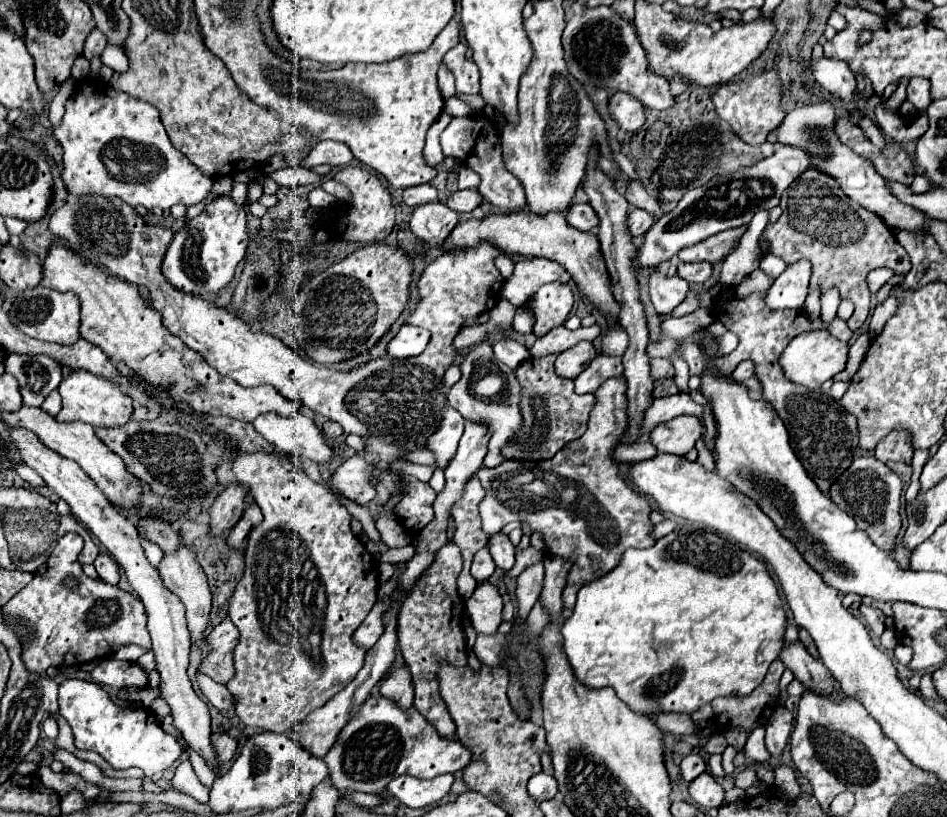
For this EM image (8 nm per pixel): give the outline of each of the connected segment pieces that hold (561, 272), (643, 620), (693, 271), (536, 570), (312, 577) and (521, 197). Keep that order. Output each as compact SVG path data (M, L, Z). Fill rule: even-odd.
M527 258L515 264L513 276L505 282L501 296L509 300L513 306L525 306L533 292L541 288L541 284L549 282L569 282L571 276L557 262L547 258Z
M679 526L679 530L673 530L665 538L659 538L657 544L651 548L645 548L645 550L629 548L625 552L625 558L621 560L621 564L613 572L609 572L609 576L603 576L601 580L597 580L597 584L585 584L585 588L581 588L581 592L579 592L573 616L569 620L565 620L561 634L565 640L563 642L565 654L573 666L573 672L579 678L579 682L583 682L591 688L613 686L617 696L631 710L635 710L639 714L649 714L649 712L693 714L695 710L699 710L703 704L715 700L717 696L751 694L763 682L763 678L769 670L769 664L779 656L785 630L787 630L787 616L785 616L783 602L779 598L773 578L769 576L769 572L761 560L751 556L747 550L739 550L731 542L727 548L727 540L713 532L707 532L703 528L693 528L693 526Z
M679 262L677 266L677 274L687 280L687 282L695 282L695 284L701 284L705 280L709 280L711 276L711 264L705 264L705 262L695 262L695 264L685 264L685 262Z
M543 562L527 567L517 577L517 616L527 620L533 604L539 600L539 592L543 586Z
M217 436L217 440L235 478L249 484L249 492L253 492L263 512L263 522L253 528L253 536L249 534L245 574L229 600L227 616L241 632L241 638L235 648L235 676L227 682L227 688L235 698L235 712L247 728L289 736L293 724L321 708L363 668L367 650L353 642L353 632L377 602L379 570L375 558L353 536L351 514L337 502L337 496L301 474L293 456L279 460L275 452L239 454L223 444L223 436Z
M483 114L455 117L449 126L441 132L441 150L445 156L457 158L461 164L469 166L481 176L479 192L487 202L501 208L501 212L519 212L527 210L527 198L521 182L505 168L501 158L501 138L493 122Z

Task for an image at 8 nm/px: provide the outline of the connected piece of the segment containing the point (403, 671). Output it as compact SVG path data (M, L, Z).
M401 666L397 670L393 670L383 682L381 682L381 694L395 700L399 706L403 706L405 710L413 704L413 684L411 684L411 672L407 666Z

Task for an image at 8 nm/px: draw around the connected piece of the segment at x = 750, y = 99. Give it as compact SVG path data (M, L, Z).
M769 70L759 76L747 76L745 80L739 80L739 82L721 84L713 94L713 106L717 116L729 122L733 132L743 142L751 146L759 146L765 142L767 134L773 128L777 128L785 118L785 112L781 108L781 78L777 70Z

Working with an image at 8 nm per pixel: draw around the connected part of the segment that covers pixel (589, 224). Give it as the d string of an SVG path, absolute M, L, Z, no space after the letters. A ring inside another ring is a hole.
M573 204L565 218L573 228L581 232L591 232L593 228L599 226L599 216L589 204Z

